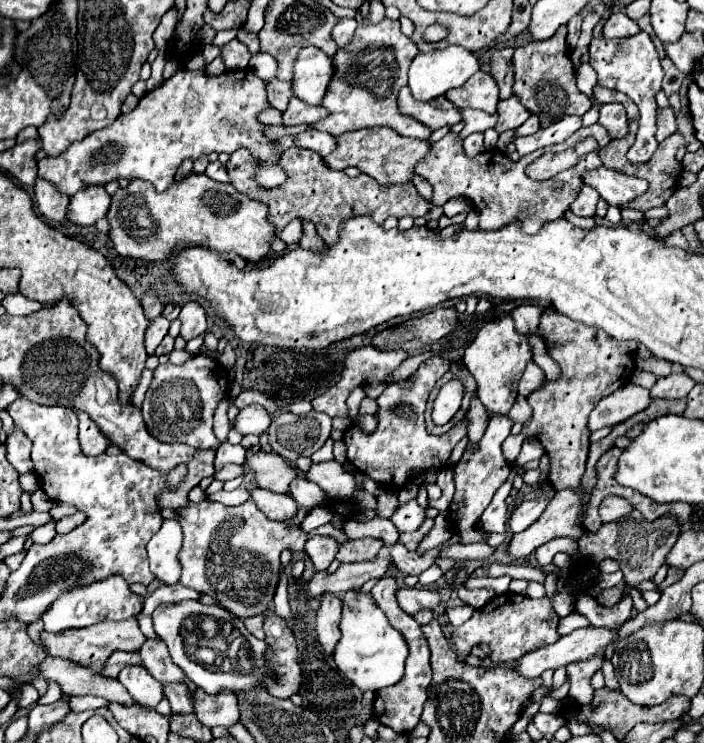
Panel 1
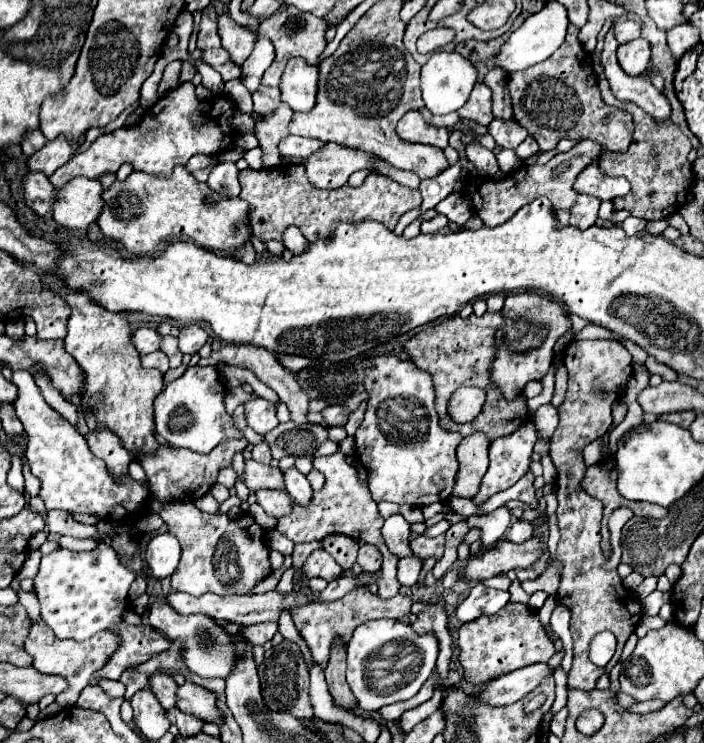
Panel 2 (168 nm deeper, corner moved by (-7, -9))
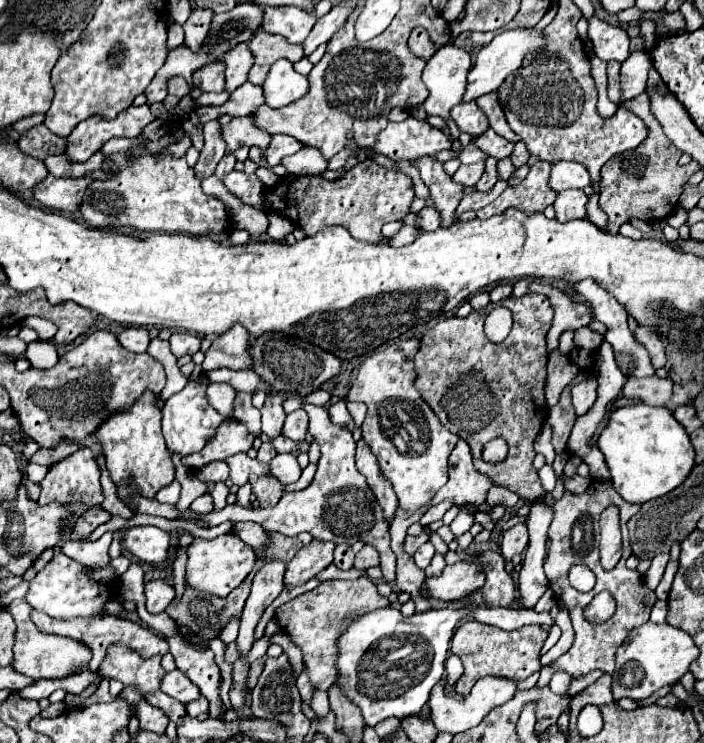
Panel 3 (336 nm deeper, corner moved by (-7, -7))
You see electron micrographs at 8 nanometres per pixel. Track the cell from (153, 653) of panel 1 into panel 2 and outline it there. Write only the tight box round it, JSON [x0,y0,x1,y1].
[99,624,171,680]

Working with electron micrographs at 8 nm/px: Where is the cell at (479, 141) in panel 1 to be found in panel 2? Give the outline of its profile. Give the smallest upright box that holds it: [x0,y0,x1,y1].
[465,134,499,178]

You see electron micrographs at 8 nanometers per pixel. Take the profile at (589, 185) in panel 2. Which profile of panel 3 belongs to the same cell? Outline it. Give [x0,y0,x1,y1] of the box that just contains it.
[549,162,591,192]

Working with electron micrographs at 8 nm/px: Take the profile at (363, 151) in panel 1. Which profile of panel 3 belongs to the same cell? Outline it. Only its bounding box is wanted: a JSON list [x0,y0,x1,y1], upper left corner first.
[281,148,327,176]

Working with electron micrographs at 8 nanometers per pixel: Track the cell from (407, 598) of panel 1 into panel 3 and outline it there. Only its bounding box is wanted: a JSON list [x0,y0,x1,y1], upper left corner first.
[275,576,389,690]

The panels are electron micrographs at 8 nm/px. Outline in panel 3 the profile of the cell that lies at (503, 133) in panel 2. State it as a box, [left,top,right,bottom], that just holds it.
[475,130,515,160]

